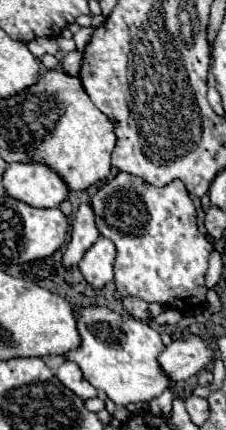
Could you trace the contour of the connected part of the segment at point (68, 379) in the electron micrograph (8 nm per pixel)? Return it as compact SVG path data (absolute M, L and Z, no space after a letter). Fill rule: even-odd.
M68 359L58 367L56 377L58 377L70 391L74 391L74 393L76 393L80 399L84 399L84 401L98 395L98 391L82 377L80 367L78 367L76 363L68 361Z

